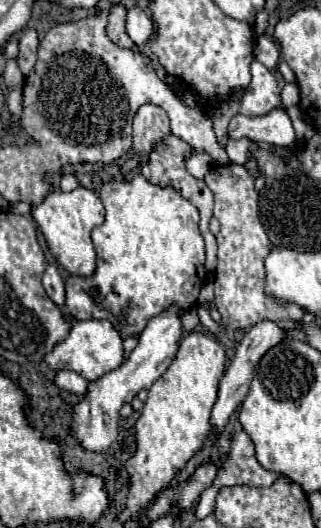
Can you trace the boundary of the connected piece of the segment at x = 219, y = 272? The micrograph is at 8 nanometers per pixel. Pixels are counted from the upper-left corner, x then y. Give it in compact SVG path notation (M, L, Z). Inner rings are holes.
M214 165L208 175L204 177L208 187L214 193L214 217L220 221L220 233L218 233L218 269L216 269L216 281L214 281L214 303L222 315L222 325L228 331L238 331L238 329L250 329L256 325L260 319L302 319L304 311L296 303L284 303L274 297L270 297L264 291L266 283L266 269L264 269L264 259L272 251L272 243L260 223L260 211L258 211L258 193L254 191L254 179L248 175L248 171L240 165Z

